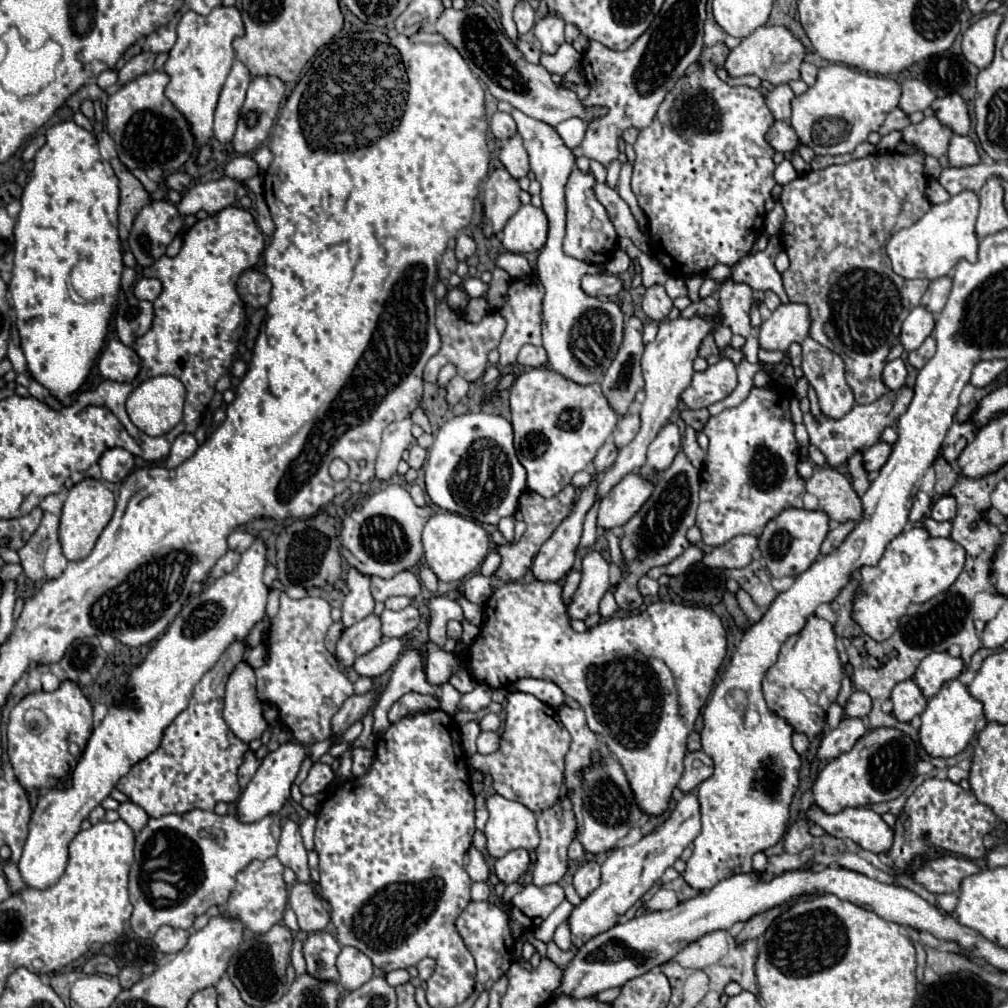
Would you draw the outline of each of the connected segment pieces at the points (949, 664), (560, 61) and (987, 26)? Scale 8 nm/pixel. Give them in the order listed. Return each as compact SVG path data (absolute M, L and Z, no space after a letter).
M932 652L920 662L912 680L918 684L924 698L932 698L944 682L958 678L962 670L962 658L952 658L948 652Z
M564 42L560 48L558 48L558 52L554 52L554 54L542 54L540 56L540 64L550 72L550 74L560 74L560 76L564 76L570 68L574 68L574 66L578 66L580 64L580 54L568 44L568 42Z
M992 12L974 22L962 36L962 54L968 62L976 64L980 70L986 68L994 58L994 40L1002 24L1002 14Z

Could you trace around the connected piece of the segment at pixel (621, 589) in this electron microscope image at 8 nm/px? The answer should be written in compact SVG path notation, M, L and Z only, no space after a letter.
M680 452L672 466L658 474L656 488L648 502L634 514L632 520L624 524L624 534L620 538L622 564L618 566L622 578L616 582L612 594L622 612L638 612L644 604L644 596L640 596L638 580L646 576L654 566L668 566L674 558L678 558L688 546L686 532L696 522L698 508L698 488L700 488L700 470L690 464L690 460Z

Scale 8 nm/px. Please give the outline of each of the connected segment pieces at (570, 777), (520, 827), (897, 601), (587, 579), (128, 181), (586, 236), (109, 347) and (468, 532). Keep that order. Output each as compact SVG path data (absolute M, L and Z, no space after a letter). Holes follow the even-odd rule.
M562 706L558 710L560 718L564 718L564 726L568 728L572 736L570 752L566 754L566 788L572 792L572 804L574 804L574 814L578 822L578 840L582 842L586 852L592 854L602 854L608 852L616 846L620 838L624 838L642 818L642 810L638 808L634 794L628 786L628 780L624 776L622 766L618 760L608 752L606 744L602 744L596 734L588 728L584 712L572 710L568 706ZM598 748L604 756L604 766L602 768L588 768L590 766L590 752Z
M492 794L486 800L486 808L490 818L484 834L488 838L486 848L490 856L502 858L510 850L534 850L538 846L536 816L524 804Z
M914 526L896 536L876 566L860 568L862 582L854 600L854 620L862 630L882 642L892 636L898 620L910 604L922 604L954 584L964 568L964 548L950 538L932 538L922 526Z
M590 550L582 560L582 580L580 586L572 598L572 604L568 606L568 612L572 618L584 620L590 614L598 612L598 604L602 596L610 590L610 578L608 578L610 564L604 560L604 556L596 550Z
M110 160L118 180L120 180L120 208L118 208L118 236L120 240L128 238L128 232L132 228L132 220L138 214L138 210L150 200L150 194L144 190L144 186L130 174L130 170L118 160Z
M578 168L572 170L568 184L566 184L566 238L564 238L564 252L572 258L578 258L582 262L590 264L604 264L612 258L614 248L616 248L616 232L614 226L604 210L604 206L594 198L592 192L594 186L594 176L584 174Z
M112 338L106 342L98 356L98 372L102 378L116 380L116 382L130 382L140 370L140 358L130 348L124 346L120 340Z
M452 512L430 516L430 520L426 522L424 532L422 532L422 546L424 546L426 564L434 570L434 574L442 582L464 580L474 570L480 568L480 564L484 562L484 558L490 550L486 530L478 522L464 518L460 514L452 514Z

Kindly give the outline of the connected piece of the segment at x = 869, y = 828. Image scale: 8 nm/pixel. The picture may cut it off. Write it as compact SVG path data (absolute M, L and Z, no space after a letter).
M810 806L806 816L820 824L830 836L850 838L860 848L874 854L888 854L892 848L894 830L870 808L846 808L838 814L826 814L816 806Z

